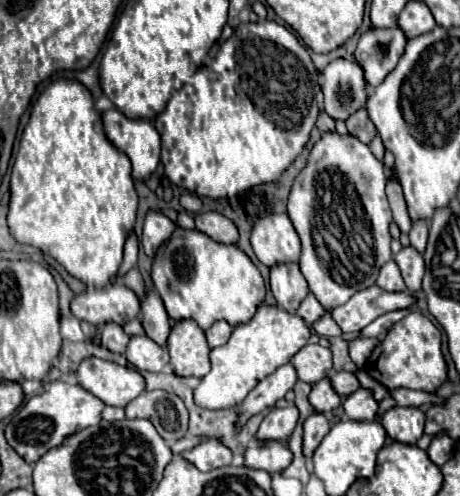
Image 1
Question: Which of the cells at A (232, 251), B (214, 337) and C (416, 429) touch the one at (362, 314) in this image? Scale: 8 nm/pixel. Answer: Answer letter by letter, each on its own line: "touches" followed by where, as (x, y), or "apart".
A: apart
B: apart
C: apart

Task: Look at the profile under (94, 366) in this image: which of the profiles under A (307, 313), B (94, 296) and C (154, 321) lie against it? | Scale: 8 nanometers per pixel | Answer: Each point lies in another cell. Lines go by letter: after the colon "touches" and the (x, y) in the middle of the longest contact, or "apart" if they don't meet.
A: apart
B: apart
C: apart

